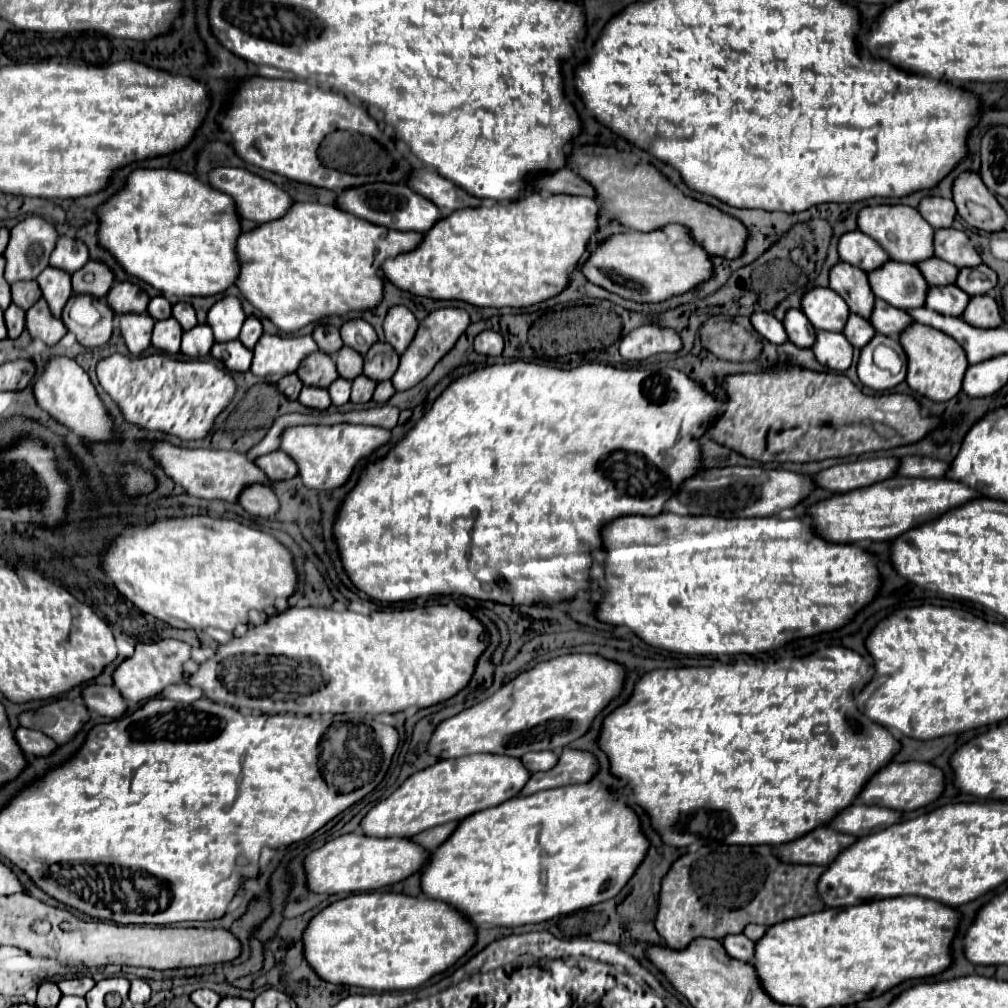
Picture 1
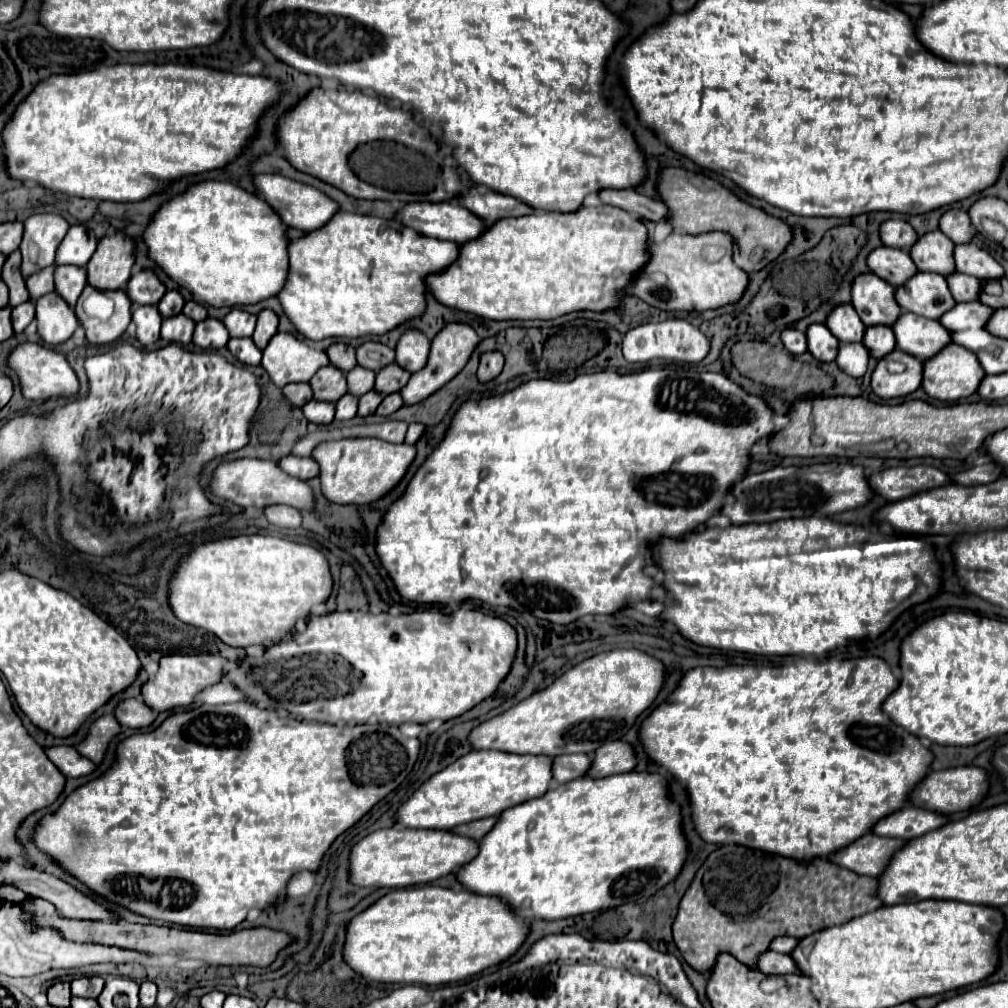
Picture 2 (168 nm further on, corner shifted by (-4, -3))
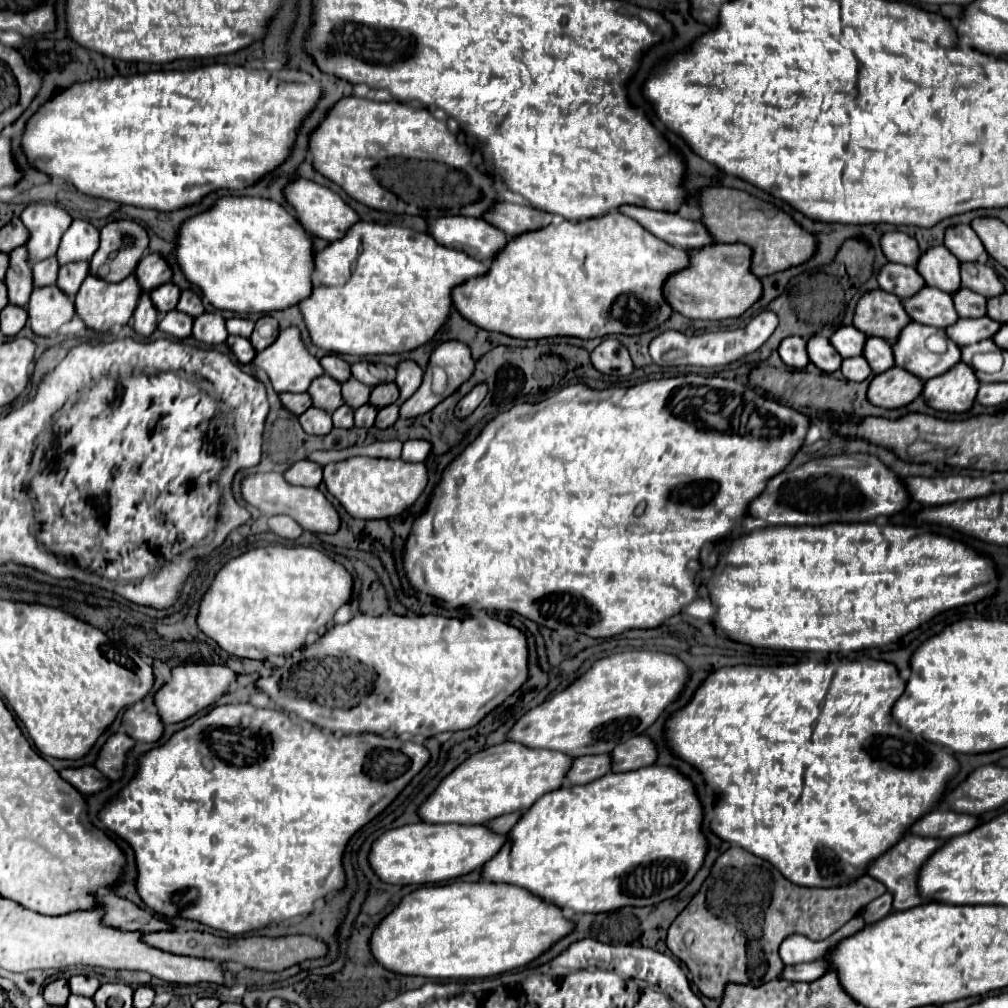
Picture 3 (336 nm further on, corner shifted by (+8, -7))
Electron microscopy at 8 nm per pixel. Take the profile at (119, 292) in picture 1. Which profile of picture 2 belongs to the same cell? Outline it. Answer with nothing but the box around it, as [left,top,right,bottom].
[127,271,165,305]

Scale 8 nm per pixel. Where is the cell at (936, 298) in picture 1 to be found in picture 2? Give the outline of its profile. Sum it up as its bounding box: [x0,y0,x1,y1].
[939,301,993,331]

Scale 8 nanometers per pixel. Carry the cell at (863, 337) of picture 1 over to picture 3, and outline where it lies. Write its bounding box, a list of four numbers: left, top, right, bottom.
[863,337,895,375]

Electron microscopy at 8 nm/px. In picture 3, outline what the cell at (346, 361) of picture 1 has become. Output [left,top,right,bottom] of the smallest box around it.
[343,377,371,409]

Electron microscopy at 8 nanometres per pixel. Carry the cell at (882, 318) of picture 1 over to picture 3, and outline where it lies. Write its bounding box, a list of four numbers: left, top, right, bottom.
[893,321,961,381]

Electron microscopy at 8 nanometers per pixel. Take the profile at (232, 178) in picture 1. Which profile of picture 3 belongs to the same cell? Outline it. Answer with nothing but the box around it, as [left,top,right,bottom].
[285,179,359,241]

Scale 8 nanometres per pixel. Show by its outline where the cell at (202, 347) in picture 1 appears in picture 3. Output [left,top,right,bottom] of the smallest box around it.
[193,311,227,345]

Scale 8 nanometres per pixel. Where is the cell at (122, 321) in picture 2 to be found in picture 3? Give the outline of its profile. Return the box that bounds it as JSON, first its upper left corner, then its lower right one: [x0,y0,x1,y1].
[75,275,141,331]

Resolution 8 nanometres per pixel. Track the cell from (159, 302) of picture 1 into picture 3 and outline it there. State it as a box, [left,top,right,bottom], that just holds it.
[151,281,181,313]

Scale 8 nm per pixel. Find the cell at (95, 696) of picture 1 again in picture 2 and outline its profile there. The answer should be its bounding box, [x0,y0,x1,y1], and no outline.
[115,698,155,729]

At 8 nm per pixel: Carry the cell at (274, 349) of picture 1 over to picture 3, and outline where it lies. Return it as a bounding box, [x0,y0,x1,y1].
[253,327,325,393]

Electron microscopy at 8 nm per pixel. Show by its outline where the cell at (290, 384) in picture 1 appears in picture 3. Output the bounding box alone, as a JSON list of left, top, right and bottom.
[279,393,313,415]

